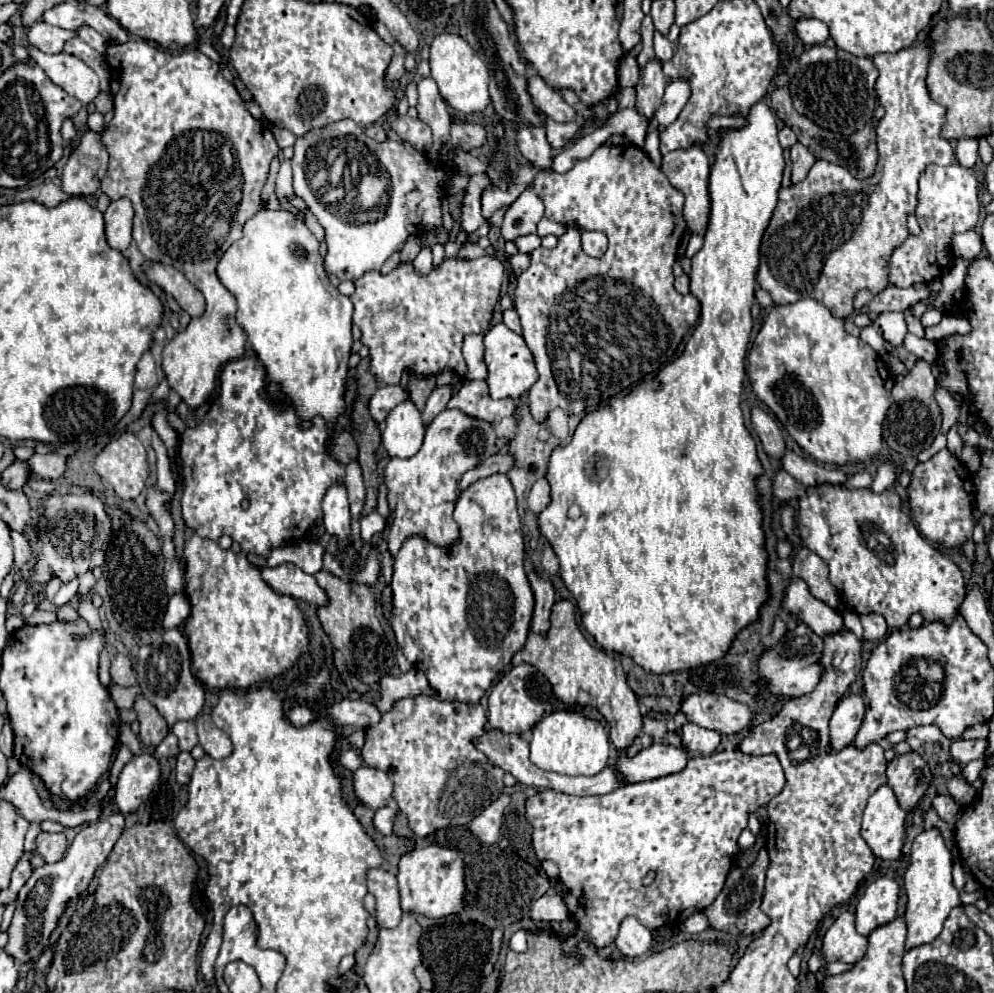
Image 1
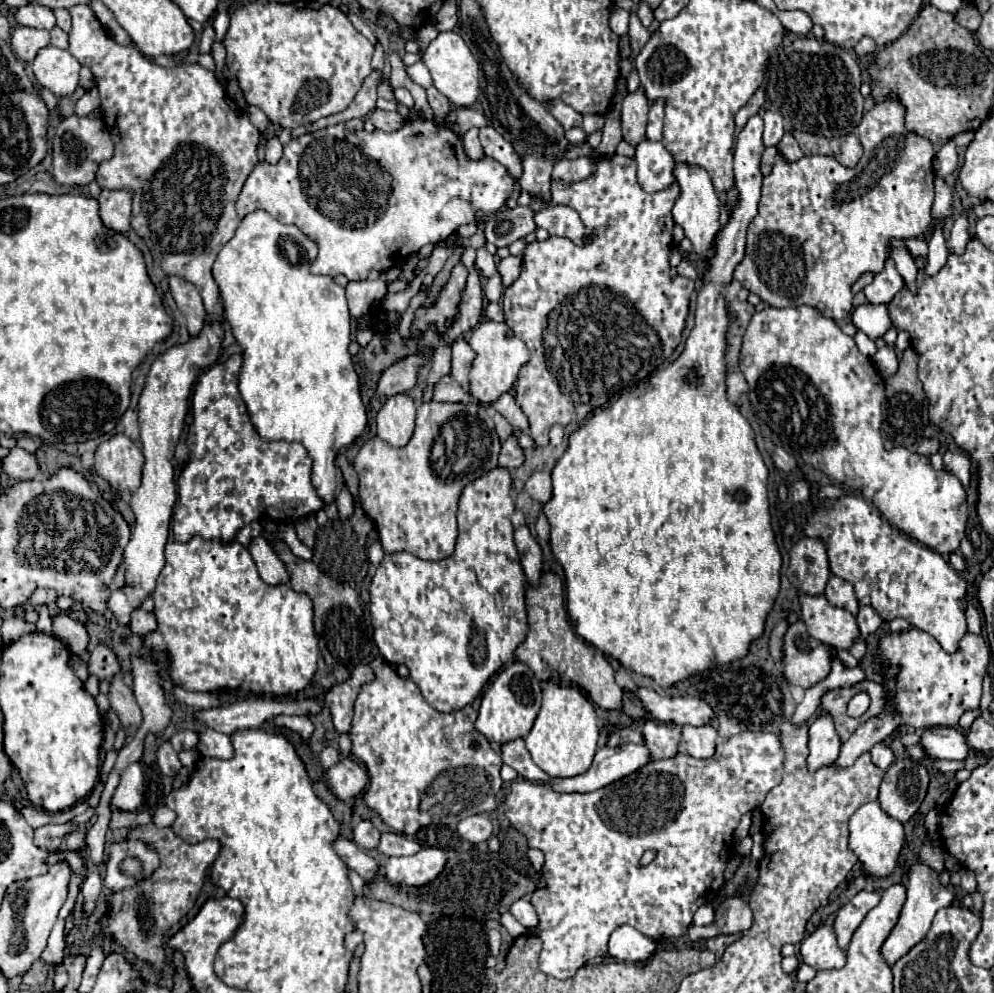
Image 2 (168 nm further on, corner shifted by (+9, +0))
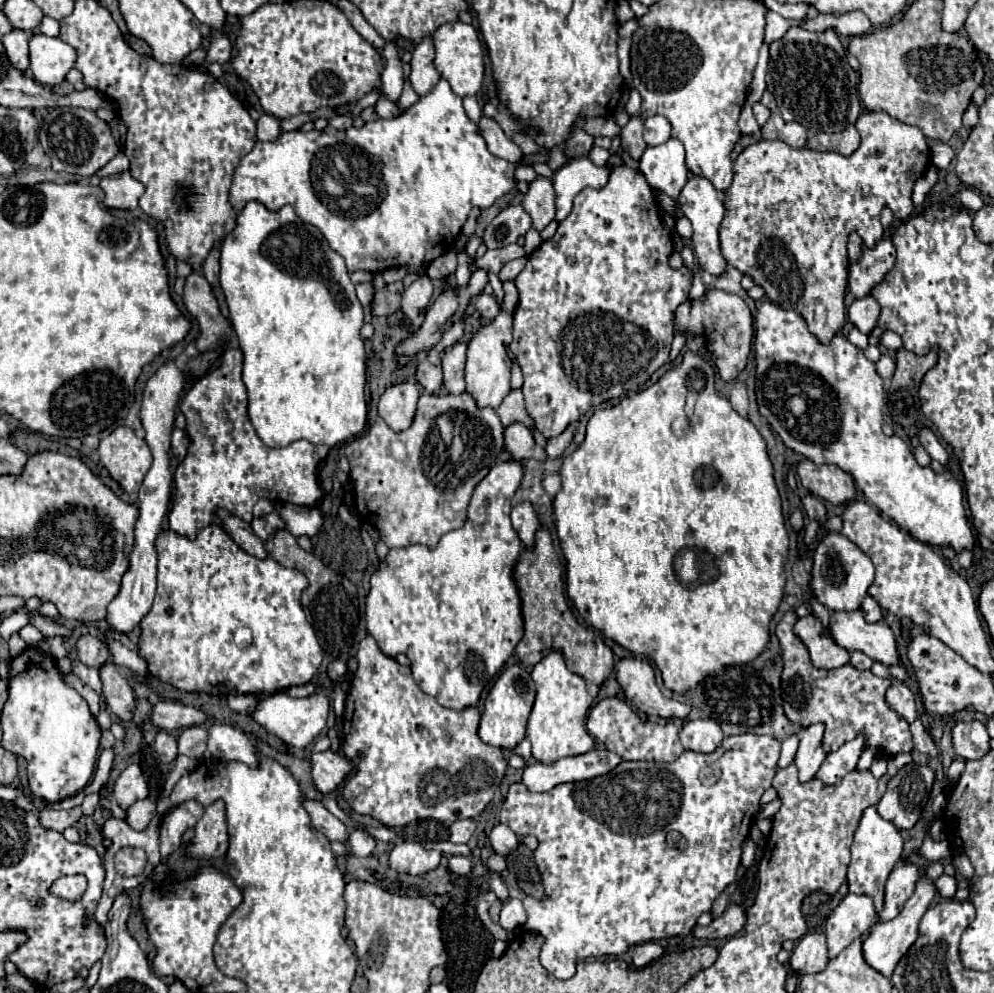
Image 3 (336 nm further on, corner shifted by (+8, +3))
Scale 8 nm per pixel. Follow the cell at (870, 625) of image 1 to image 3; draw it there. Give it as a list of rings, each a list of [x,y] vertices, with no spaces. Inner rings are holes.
[[[868,595],[866,599],[864,599],[864,603],[862,603],[862,613],[866,615],[866,621],[870,621],[870,623],[876,623],[876,621],[882,621],[882,609],[880,609],[880,605]]]

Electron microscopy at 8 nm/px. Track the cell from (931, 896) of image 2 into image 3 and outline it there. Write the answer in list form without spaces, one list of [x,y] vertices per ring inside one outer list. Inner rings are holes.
[[[922,877],[916,885],[916,891],[914,895],[906,901],[904,909],[898,913],[896,919],[890,919],[888,923],[874,923],[870,927],[870,933],[868,937],[864,939],[862,943],[862,953],[864,953],[864,961],[876,969],[878,973],[882,973],[884,977],[890,977],[894,967],[898,965],[898,961],[902,959],[902,955],[912,947],[912,943],[916,941],[918,937],[918,923],[922,919],[922,915],[928,911],[932,899],[934,899],[934,893],[936,893],[936,887],[934,883],[928,879],[928,877]]]

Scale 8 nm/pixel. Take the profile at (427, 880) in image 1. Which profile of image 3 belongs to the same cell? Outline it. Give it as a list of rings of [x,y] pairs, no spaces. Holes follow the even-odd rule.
[[[402,841],[390,851],[390,867],[400,873],[420,875],[436,869],[442,861],[442,853],[436,849],[424,849],[420,843]]]

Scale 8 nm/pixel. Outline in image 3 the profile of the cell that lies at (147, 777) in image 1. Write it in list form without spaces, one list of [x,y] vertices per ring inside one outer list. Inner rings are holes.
[[[128,765],[118,775],[114,789],[112,789],[112,797],[122,809],[128,809],[136,801],[148,797],[148,783],[146,783],[142,769],[138,765]]]

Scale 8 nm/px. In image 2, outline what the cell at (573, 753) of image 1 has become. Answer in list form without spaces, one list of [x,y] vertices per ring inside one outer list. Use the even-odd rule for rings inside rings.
[[[547,682],[543,690],[543,704],[533,724],[533,730],[525,738],[527,750],[533,762],[545,770],[551,778],[573,778],[585,774],[593,762],[599,740],[599,726],[593,704],[579,688],[565,688],[555,682]]]

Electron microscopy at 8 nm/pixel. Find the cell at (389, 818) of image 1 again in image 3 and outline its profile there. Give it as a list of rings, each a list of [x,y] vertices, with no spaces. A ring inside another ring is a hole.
[[[354,831],[354,833],[348,837],[346,847],[348,847],[348,851],[350,851],[352,855],[356,855],[356,857],[368,857],[368,855],[372,855],[376,843],[374,843],[374,837],[372,837],[372,835],[368,835],[368,833],[364,833],[364,831]]]

